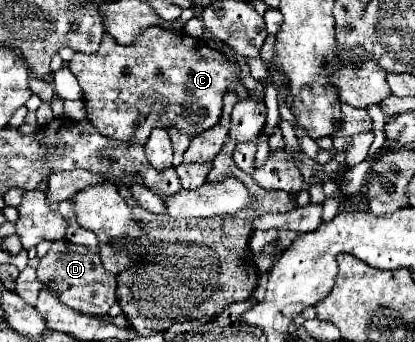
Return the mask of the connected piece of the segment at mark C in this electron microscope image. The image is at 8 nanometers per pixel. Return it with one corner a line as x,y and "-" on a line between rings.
147,29
139,41
131,47
121,47
109,33
103,35
101,45
95,53
73,53
69,61
69,69
77,77
83,89
83,103
87,109
87,119
91,125
105,137
131,141
143,145
155,127
175,125
187,135
195,137
201,131
213,127
221,117
221,97
227,89
233,89
239,97
247,93
247,89
237,79
237,69
229,63
225,55
207,47
203,39
189,37
183,31
167,31
167,29

